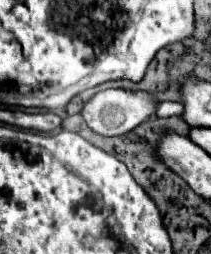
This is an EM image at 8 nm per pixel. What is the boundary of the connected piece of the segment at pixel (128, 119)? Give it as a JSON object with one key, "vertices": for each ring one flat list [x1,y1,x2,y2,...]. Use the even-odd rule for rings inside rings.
{"vertices":[[108,88,98,94,94,94,84,106,82,106,82,118,84,122,102,136,120,136,130,130,134,130,138,124,154,116,158,110,158,100,154,92,148,90,126,90,126,88]]}

